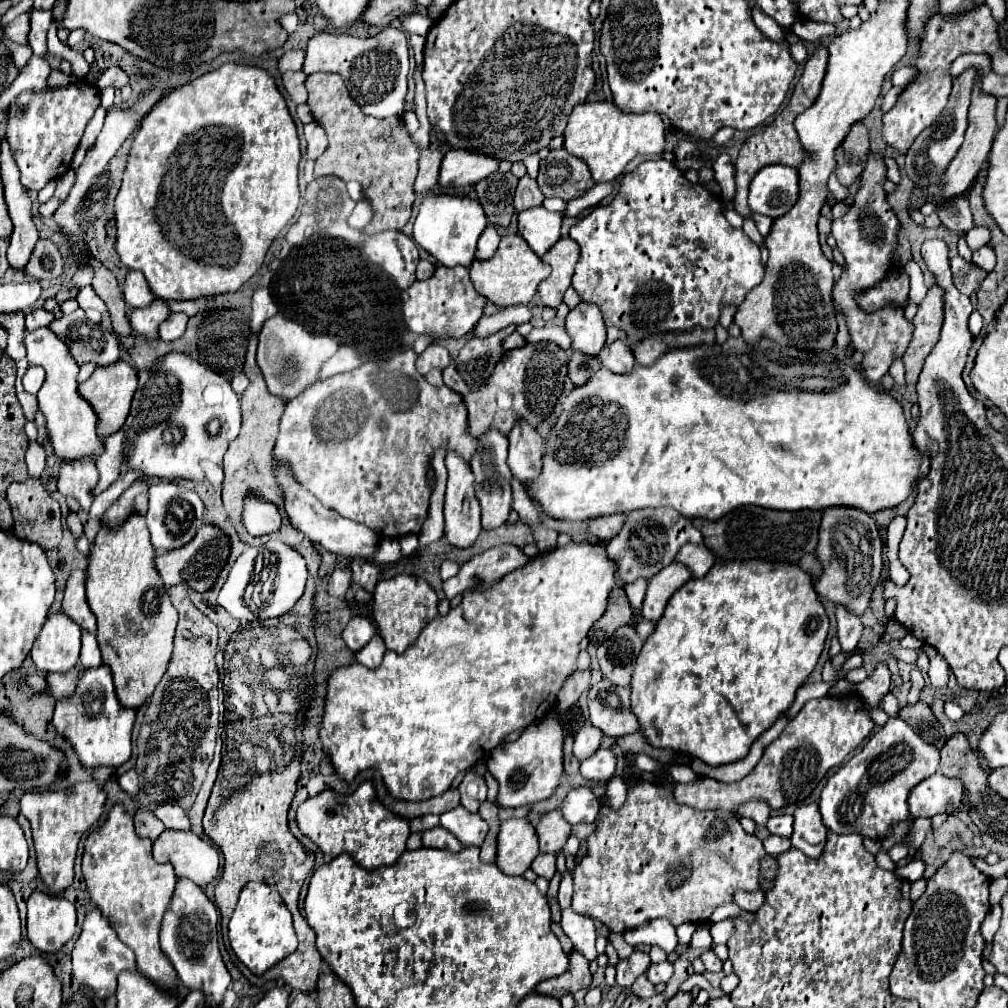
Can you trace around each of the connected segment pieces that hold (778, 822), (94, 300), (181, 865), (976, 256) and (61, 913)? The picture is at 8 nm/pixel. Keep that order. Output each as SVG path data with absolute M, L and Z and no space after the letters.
M776 815L768 819L768 829L772 835L780 835L780 837L790 837L792 835L792 825L794 825L794 817L792 815Z
M90 285L88 287L82 287L76 299L78 299L78 303L80 303L82 309L98 309L100 313L106 313L108 311L106 303L94 293L94 289Z
M166 829L158 841L154 841L154 859L158 863L170 863L176 877L186 877L198 887L206 887L218 877L220 855L216 847L202 841L192 831L176 833Z
M986 243L984 247L972 251L972 261L980 267L984 267L986 271L992 271L994 265L996 265L996 253L994 253L994 247L992 243Z
M34 893L28 899L26 931L40 953L56 953L76 931L76 909L64 897Z

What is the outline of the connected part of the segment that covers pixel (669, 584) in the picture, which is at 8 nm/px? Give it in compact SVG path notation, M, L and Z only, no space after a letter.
M672 563L668 567L664 567L660 573L656 573L656 577L652 577L648 583L648 591L646 591L644 605L642 605L642 617L656 623L662 617L662 611L664 611L668 599L690 577L692 577L690 571L680 563Z

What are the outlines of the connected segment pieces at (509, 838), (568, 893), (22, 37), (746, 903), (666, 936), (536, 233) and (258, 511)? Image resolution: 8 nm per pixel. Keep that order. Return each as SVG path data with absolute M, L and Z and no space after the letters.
M508 819L498 833L496 865L508 875L524 875L538 855L538 837L528 819Z
M564 873L562 883L560 883L560 893L558 893L558 901L562 909L570 907L570 899L572 899L572 879L568 873Z
M28 13L18 15L18 17L4 29L4 33L6 33L12 41L16 41L16 43L20 43L20 45L26 45L26 43L28 43L28 31L30 31L30 15L28 15Z
M740 891L740 893L736 893L734 903L738 907L746 909L746 911L756 911L756 909L760 909L760 905L764 905L764 899L766 897L764 897L762 891L756 891L756 893L744 893L744 891Z
M654 919L645 922L640 927L623 933L625 941L634 947L638 945L660 945L668 955L676 949L678 937L674 931L674 925L666 919Z
M536 207L518 215L518 233L530 249L542 257L560 239L560 223L560 213L550 213L544 207Z
M248 493L242 509L242 525L252 537L264 537L280 529L282 517L276 505L260 499L256 493Z

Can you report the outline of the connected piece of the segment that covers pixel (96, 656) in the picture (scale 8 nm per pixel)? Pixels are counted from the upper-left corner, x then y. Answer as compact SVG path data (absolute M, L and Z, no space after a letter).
M82 633L82 655L80 655L80 663L84 663L84 669L96 669L96 667L102 665L100 651L98 651L98 645L96 645L96 635Z

